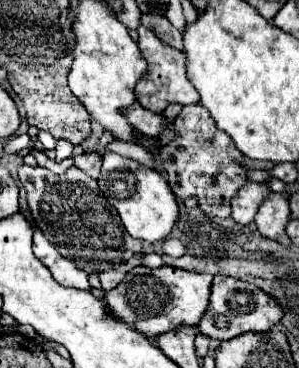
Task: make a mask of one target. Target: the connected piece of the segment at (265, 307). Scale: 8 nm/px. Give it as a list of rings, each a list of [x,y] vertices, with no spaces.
[[[215,276],[211,286],[209,308],[197,328],[201,334],[209,338],[231,340],[245,332],[269,332],[281,318],[283,318],[283,308],[279,306],[279,302],[275,302],[275,298],[267,296],[263,290],[237,278]]]

